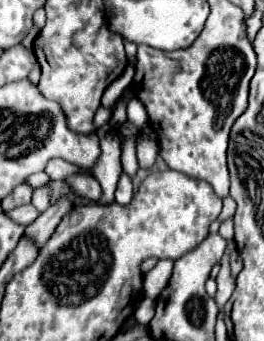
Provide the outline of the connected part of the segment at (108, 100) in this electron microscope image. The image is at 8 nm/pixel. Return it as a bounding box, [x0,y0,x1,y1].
[101,65,135,108]

